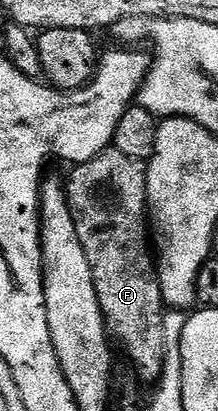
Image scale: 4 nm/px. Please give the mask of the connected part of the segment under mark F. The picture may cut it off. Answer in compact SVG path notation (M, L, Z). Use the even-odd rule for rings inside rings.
M105 149L93 159L77 162L75 166L72 176L66 179L68 204L72 210L74 225L78 229L78 237L86 249L90 269L94 273L94 285L104 321L115 342L124 346L124 351L128 354L129 361L136 366L137 373L144 379L159 380L164 373L164 362L168 358L170 344L169 332L166 330L166 304L160 288L158 259L150 242L147 166L141 160L126 157L126 153L115 149Z

